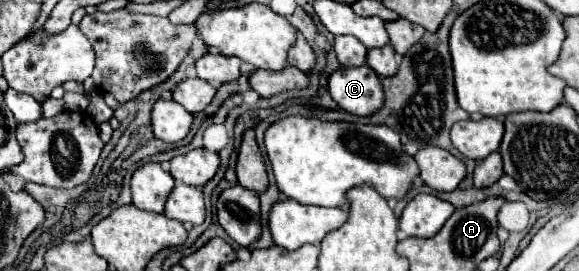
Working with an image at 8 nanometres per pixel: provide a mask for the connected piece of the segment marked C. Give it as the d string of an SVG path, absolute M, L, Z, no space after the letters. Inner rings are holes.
M338 66L328 76L328 92L332 100L346 112L368 116L380 110L384 102L378 74L364 66Z

